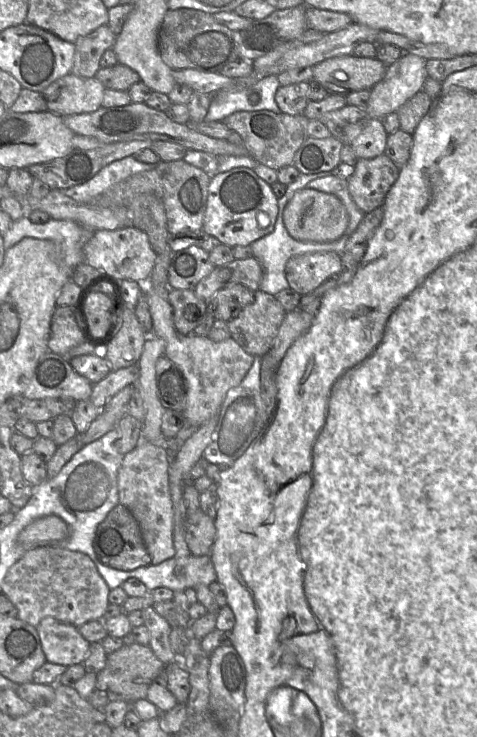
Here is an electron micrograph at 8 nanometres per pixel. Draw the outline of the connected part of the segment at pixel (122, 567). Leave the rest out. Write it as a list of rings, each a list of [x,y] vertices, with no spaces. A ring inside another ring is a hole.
[[[117,504],[98,525],[93,548],[98,559],[106,566],[120,571],[132,571],[151,564],[141,528],[132,513],[122,504]]]

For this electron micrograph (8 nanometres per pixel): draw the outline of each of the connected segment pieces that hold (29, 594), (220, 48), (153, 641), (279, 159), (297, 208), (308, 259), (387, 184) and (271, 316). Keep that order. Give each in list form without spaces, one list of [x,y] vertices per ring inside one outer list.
[[[37,545],[28,549],[9,568],[2,583],[2,593],[17,608],[17,617],[34,627],[46,617],[52,617],[75,627],[90,621],[103,620],[106,608],[110,604],[108,600],[109,592],[107,583],[89,556],[82,552],[50,545]]]
[[[180,8],[166,12],[158,32],[158,50],[163,62],[172,70],[194,69],[220,73],[221,69],[238,59],[240,32],[218,23],[213,14]]]
[[[148,605],[142,612],[144,626],[146,626],[150,635],[149,646],[157,658],[165,665],[179,659],[170,644],[169,635],[172,627],[167,620],[160,616],[152,605]]]
[[[269,110],[254,112],[238,111],[222,120],[226,126],[238,133],[244,141],[249,155],[258,163],[279,170],[293,165],[296,152],[307,139],[309,119],[302,113],[290,115],[283,112],[275,113]]]
[[[304,187],[297,190],[287,203],[283,219],[292,238],[304,242],[324,243],[335,241],[345,233],[348,212],[343,202],[334,194]]]
[[[317,252],[291,257],[286,263],[285,274],[289,288],[306,295],[342,270],[340,254]]]
[[[384,153],[371,159],[358,159],[354,173],[347,179],[350,195],[363,213],[383,205],[384,199],[399,176],[400,168]]]
[[[262,290],[255,291],[254,300],[237,317],[230,320],[228,327],[231,337],[249,354],[264,356],[268,353],[286,316],[286,311],[272,294]]]

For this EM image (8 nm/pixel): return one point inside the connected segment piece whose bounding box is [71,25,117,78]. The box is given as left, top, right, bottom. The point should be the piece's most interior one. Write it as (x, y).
(89, 49)

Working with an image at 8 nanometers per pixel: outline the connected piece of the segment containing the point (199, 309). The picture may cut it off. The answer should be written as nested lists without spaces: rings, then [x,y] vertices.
[[[170,289],[168,301],[172,306],[176,330],[182,335],[193,334],[208,312],[208,301],[199,298],[192,289]]]

